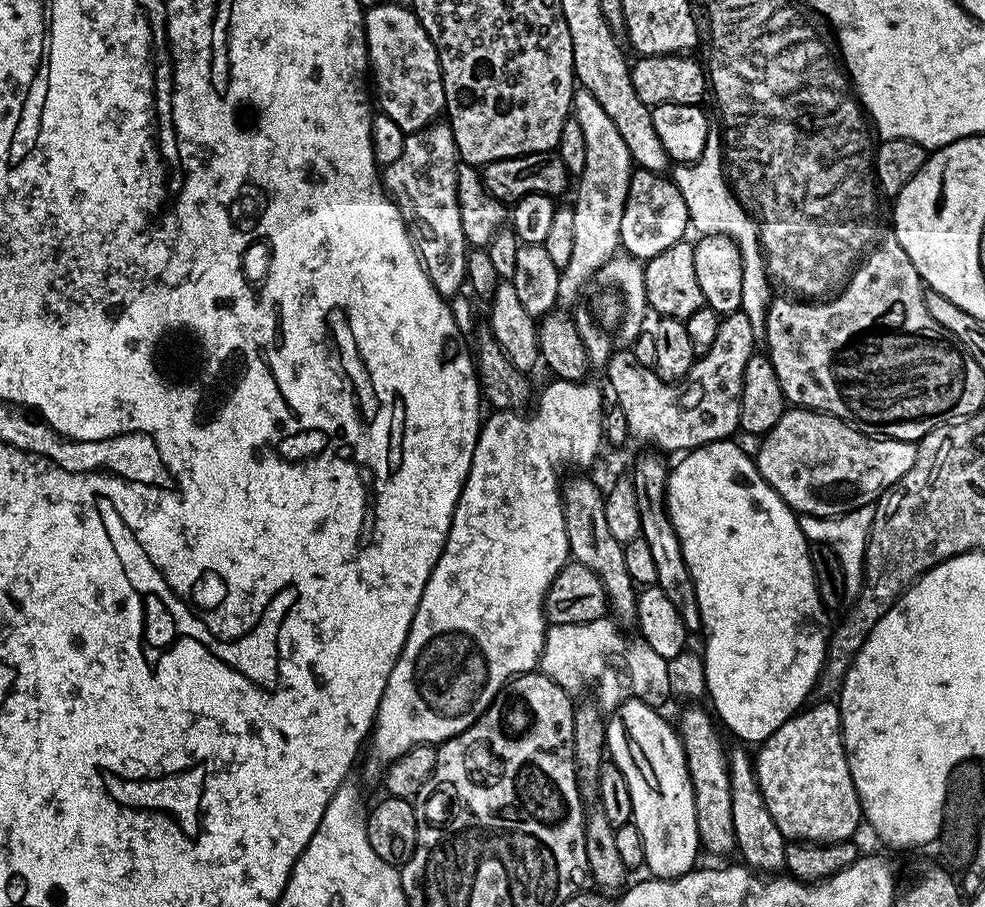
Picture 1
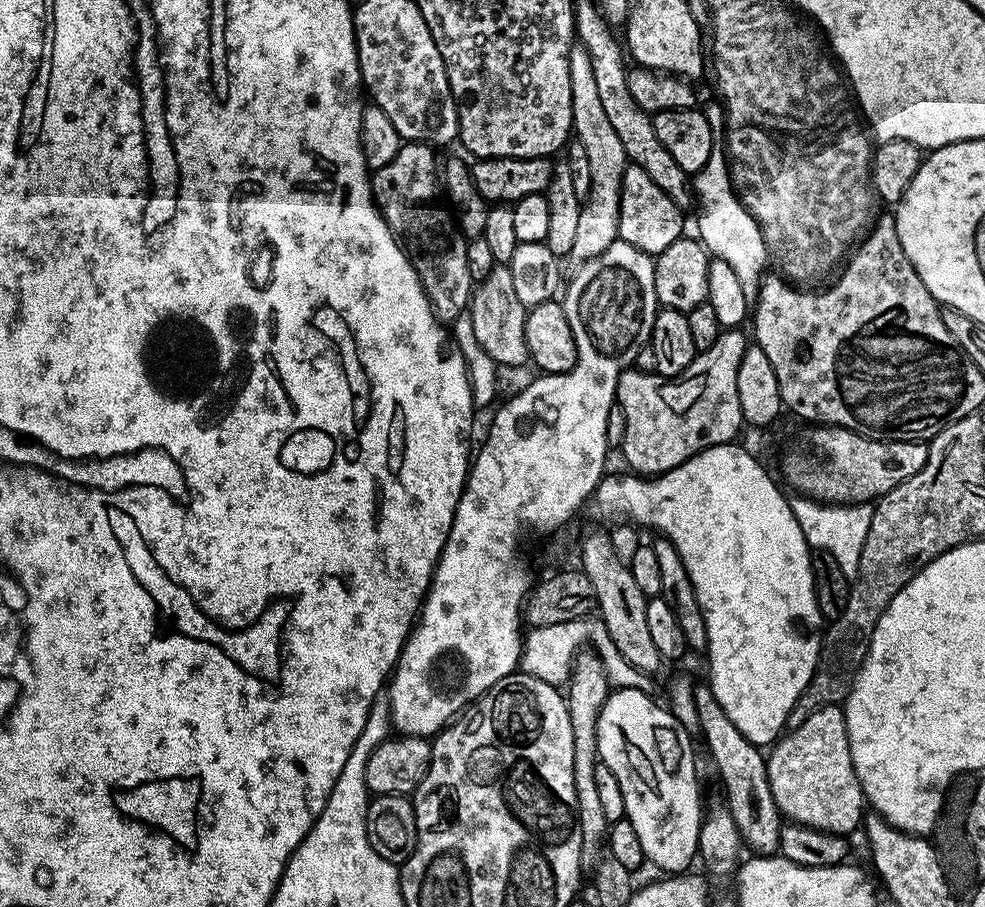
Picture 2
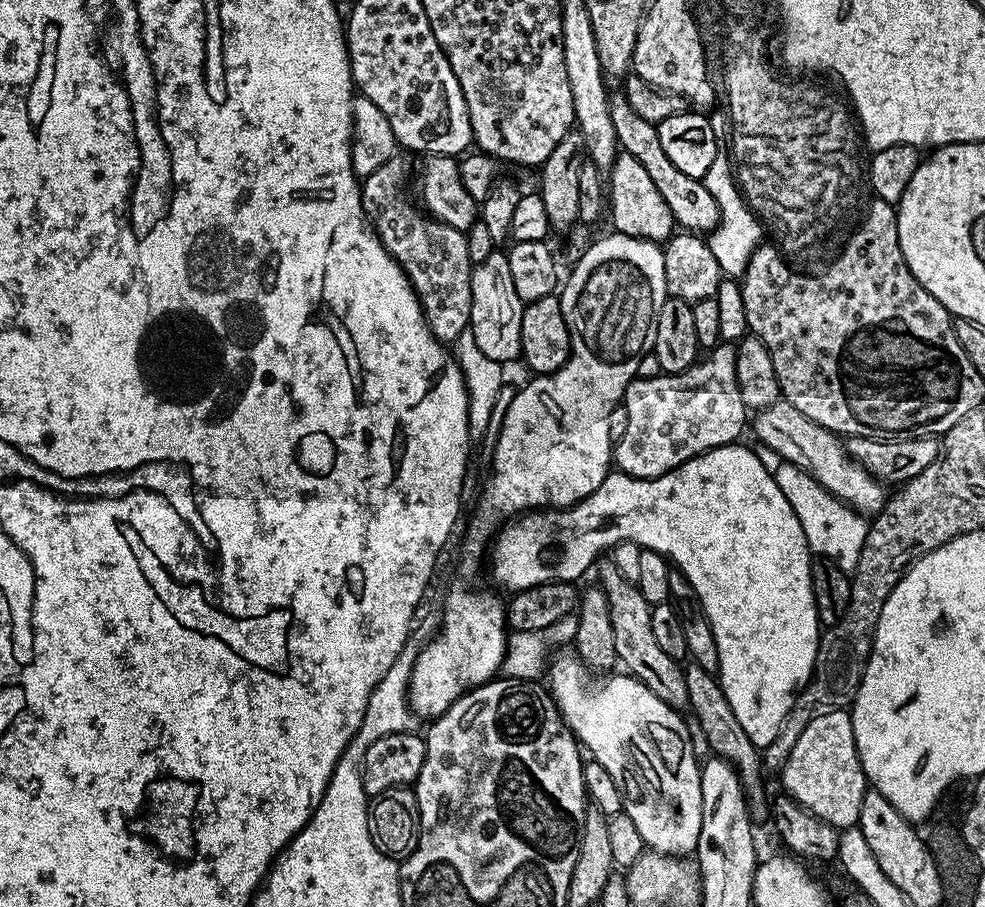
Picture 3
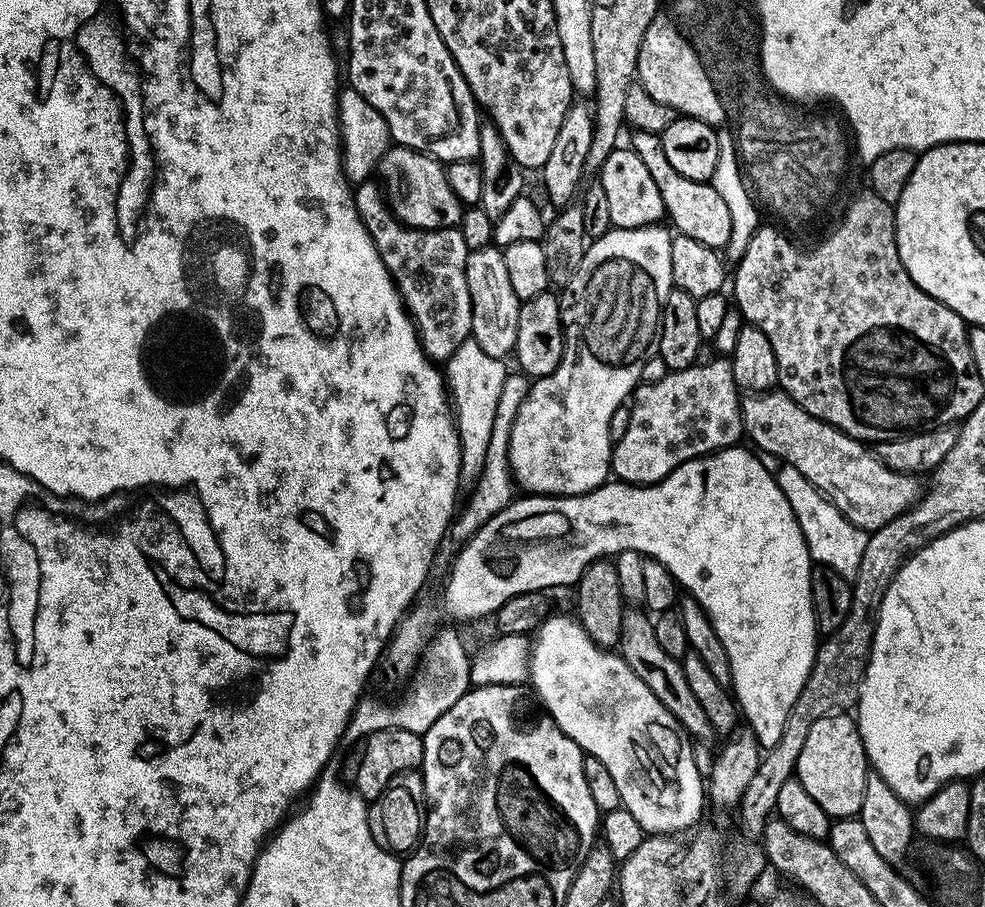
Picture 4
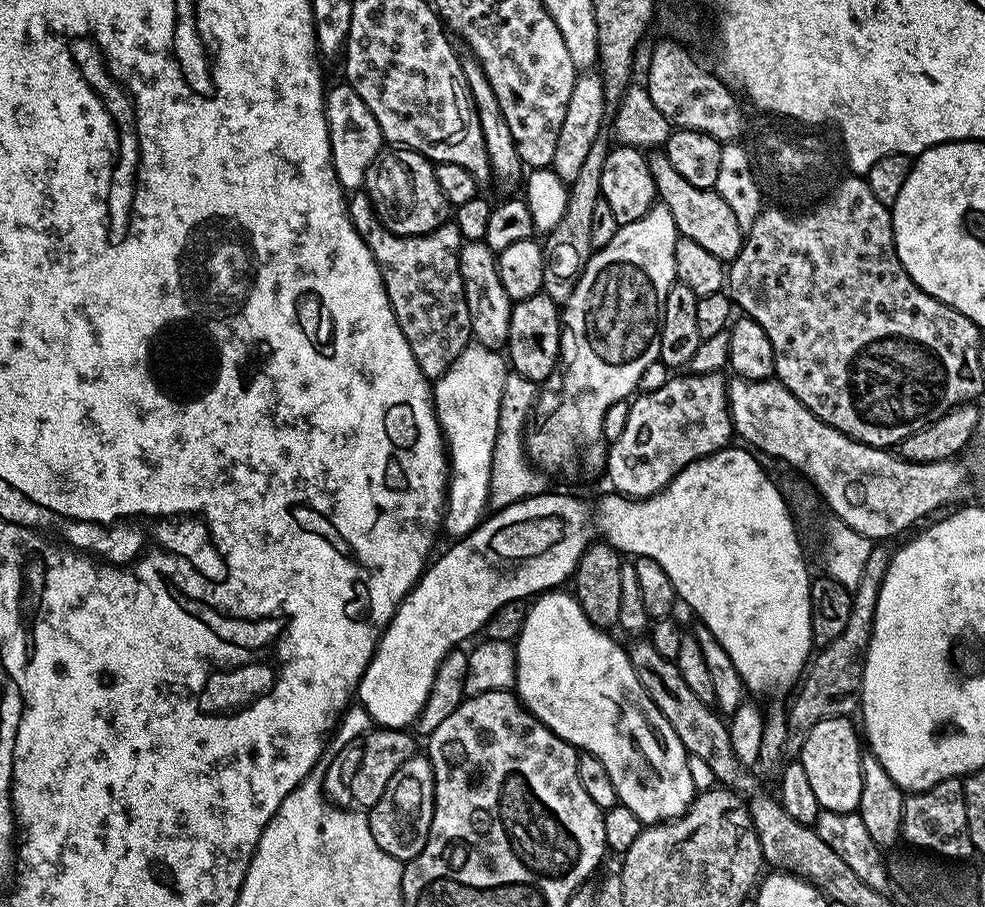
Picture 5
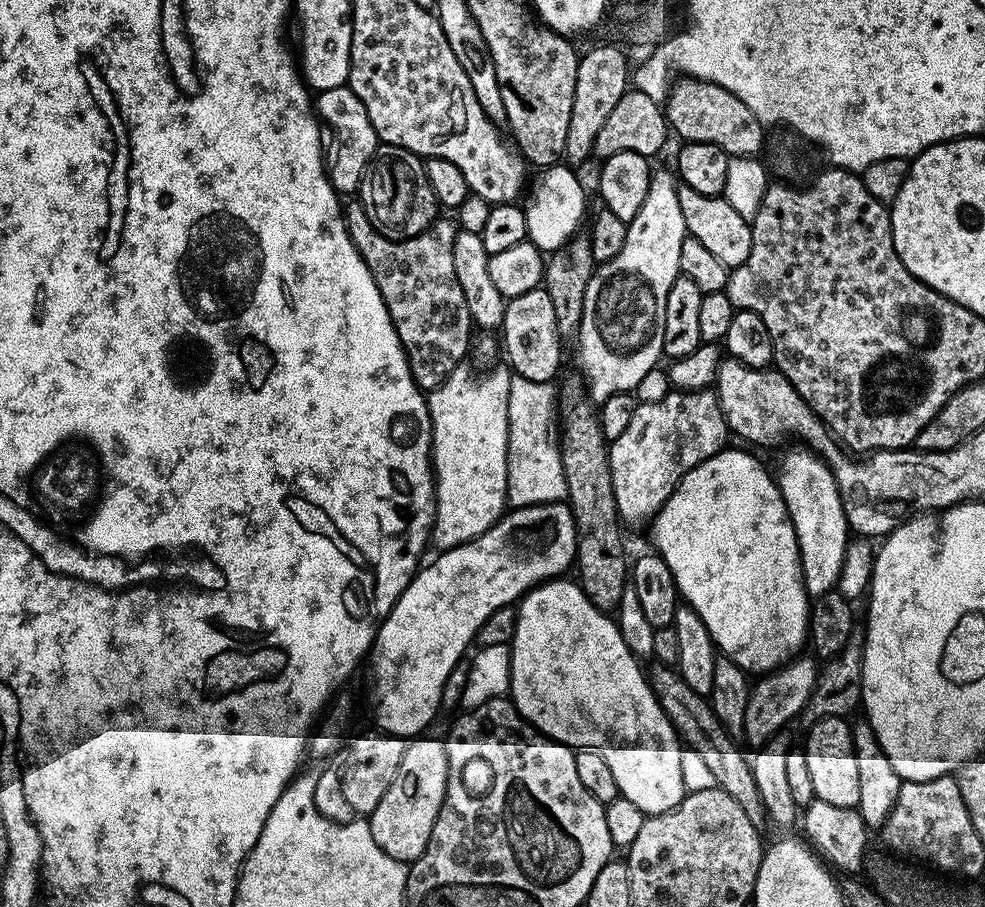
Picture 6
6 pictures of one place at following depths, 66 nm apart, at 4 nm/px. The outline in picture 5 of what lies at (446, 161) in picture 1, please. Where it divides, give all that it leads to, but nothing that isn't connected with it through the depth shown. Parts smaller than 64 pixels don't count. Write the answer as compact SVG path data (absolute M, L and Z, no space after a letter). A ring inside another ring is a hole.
M364 190L351 193L348 216L384 274L386 294L398 318L398 326L402 326L402 334L406 334L422 374L434 382L446 374L454 358L458 358L473 339L468 299L460 273L462 239L458 226L449 222L425 236L399 236L382 226Z

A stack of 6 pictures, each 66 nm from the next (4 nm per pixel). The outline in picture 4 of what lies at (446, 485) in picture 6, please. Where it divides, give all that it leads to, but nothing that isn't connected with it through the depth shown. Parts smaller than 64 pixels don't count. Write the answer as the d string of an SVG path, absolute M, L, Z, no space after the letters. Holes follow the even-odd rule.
M469 338L454 350L446 362L446 391L456 422L456 433L460 439L460 478L464 482L475 482L486 462L487 447L493 431L494 414L501 397L502 384L510 373L504 360L494 358Z

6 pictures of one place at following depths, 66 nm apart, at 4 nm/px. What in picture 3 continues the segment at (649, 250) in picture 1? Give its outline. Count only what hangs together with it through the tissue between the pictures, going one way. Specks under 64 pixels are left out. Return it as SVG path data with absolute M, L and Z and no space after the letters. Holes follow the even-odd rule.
M627 154L617 155L612 164L611 173L606 180L606 204L610 212L612 208L611 227L623 236L664 242L673 235L677 227L676 219L670 214L670 206L666 206L666 198L662 198L658 186L654 186L650 174L646 174L642 162Z

